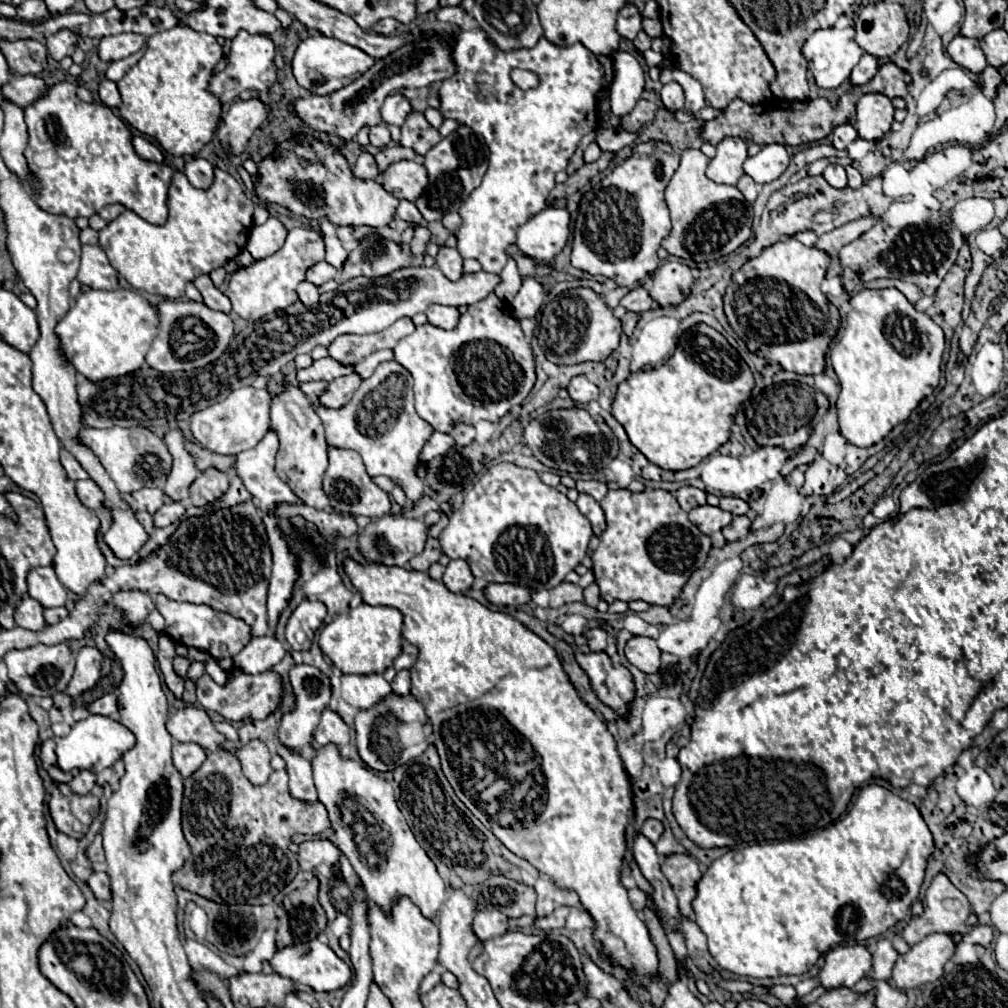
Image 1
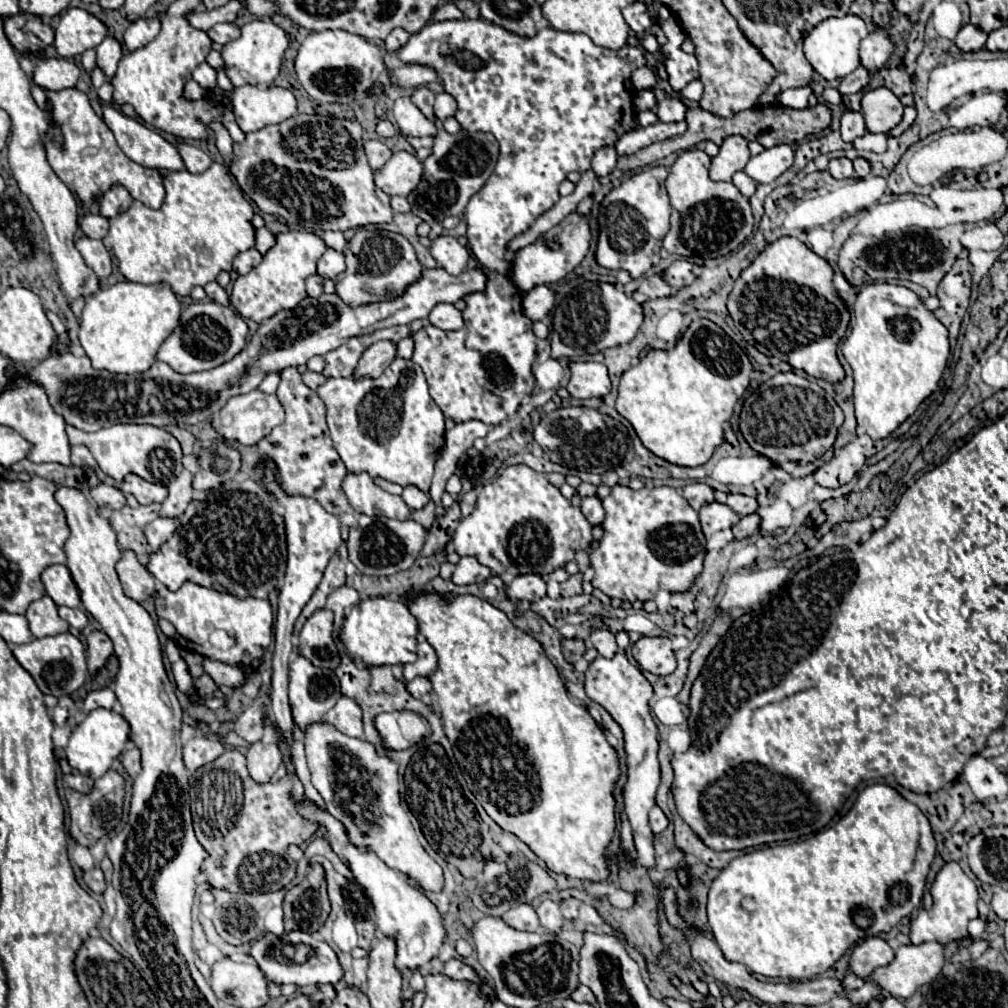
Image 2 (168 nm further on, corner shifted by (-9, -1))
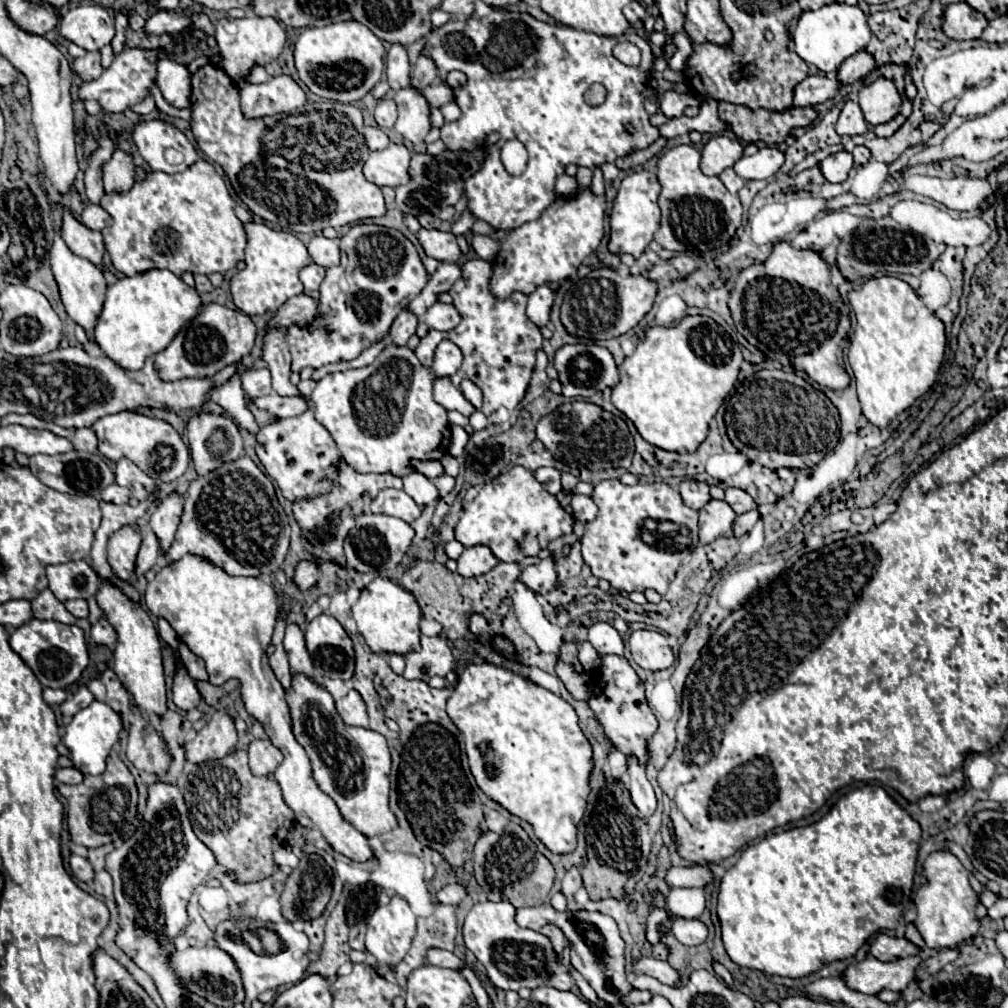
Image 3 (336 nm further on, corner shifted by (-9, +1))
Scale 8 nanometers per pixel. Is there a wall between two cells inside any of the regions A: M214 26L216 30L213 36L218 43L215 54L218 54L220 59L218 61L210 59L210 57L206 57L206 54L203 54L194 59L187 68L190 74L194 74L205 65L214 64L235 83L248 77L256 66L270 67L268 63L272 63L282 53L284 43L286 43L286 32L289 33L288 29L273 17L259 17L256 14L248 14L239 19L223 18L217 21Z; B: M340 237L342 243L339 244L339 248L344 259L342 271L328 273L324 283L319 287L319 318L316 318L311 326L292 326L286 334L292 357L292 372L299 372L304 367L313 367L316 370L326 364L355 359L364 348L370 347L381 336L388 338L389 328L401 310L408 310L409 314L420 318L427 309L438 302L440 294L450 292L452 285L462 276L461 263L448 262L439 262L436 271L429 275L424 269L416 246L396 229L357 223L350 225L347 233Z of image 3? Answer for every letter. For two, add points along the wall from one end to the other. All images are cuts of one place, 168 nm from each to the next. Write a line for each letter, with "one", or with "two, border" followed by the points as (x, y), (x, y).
A: one
B: two, border (429, 275), (418, 294), (404, 308)

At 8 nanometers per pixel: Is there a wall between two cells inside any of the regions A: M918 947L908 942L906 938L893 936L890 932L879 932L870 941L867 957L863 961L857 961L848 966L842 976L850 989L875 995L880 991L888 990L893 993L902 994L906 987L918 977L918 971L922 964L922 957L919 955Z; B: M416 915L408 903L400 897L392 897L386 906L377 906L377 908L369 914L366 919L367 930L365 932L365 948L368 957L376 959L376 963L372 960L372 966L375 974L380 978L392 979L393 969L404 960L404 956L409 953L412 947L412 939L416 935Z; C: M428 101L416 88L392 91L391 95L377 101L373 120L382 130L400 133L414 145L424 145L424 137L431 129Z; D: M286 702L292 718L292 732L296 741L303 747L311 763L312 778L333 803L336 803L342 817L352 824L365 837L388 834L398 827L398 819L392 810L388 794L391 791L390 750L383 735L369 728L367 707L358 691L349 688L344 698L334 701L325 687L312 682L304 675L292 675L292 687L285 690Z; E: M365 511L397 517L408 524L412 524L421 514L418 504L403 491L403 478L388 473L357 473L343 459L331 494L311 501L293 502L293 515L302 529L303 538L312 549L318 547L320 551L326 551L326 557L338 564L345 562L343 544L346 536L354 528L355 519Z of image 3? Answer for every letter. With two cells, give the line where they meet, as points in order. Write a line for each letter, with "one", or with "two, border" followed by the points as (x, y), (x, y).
A: two, border (918, 953), (888, 961), (882, 961), (870, 954), (867, 955)
B: one
C: two, border (389, 97), (392, 99), (397, 112), (393, 130)
D: two, border (335, 701), (335, 709), (339, 717), (346, 724), (368, 728)
E: two, border (402, 490), (393, 487), (382, 488), (369, 502), (368, 510)

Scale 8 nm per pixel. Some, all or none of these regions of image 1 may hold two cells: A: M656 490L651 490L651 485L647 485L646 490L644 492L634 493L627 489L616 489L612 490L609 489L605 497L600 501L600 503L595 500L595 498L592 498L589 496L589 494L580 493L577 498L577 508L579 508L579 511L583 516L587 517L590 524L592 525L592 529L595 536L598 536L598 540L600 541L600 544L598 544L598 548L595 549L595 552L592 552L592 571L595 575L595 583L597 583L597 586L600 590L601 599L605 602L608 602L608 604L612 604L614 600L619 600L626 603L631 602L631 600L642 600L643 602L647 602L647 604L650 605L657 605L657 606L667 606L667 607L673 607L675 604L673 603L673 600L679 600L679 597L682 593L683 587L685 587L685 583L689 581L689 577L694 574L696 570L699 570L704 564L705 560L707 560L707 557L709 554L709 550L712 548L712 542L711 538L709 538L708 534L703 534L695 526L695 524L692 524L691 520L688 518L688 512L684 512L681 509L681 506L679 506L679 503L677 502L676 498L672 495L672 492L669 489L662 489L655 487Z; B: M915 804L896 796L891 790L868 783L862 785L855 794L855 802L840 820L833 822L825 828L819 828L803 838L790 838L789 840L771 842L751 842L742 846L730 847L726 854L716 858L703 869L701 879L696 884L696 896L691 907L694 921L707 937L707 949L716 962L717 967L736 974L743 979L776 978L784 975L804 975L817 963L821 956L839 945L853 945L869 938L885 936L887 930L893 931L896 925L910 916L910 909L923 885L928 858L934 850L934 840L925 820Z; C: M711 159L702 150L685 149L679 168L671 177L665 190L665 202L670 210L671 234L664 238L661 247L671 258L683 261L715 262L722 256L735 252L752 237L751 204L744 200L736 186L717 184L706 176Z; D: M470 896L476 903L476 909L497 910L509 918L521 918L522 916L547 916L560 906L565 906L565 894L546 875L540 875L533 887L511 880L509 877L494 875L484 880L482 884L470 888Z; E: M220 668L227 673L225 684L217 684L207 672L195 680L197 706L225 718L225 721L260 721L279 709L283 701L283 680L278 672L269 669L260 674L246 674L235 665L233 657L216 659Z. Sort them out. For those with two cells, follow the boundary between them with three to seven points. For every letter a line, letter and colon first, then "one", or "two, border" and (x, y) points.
A: two, border (600, 503), (605, 519), (605, 527), (599, 537)
B: one
C: one
D: two, border (531, 887), (535, 893), (536, 914)
E: one

